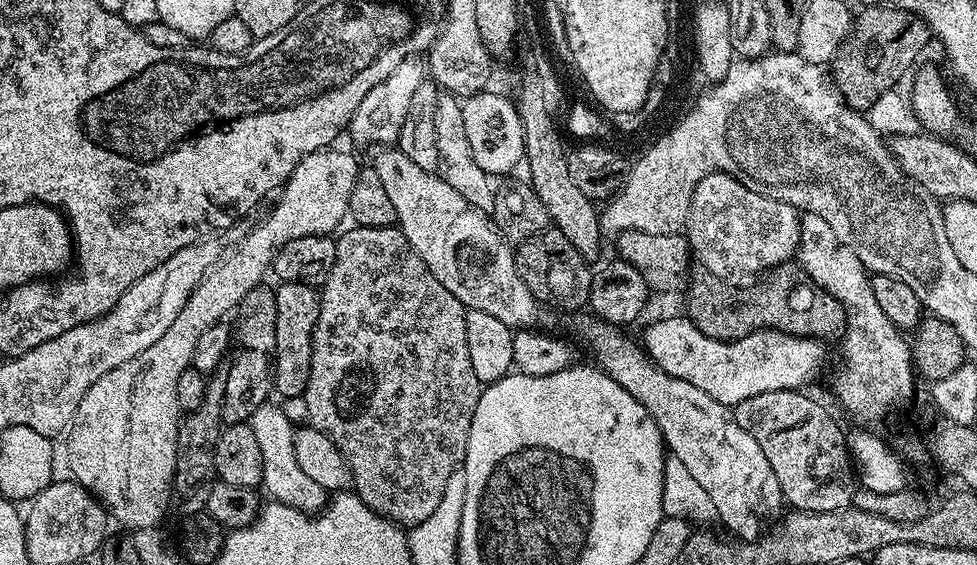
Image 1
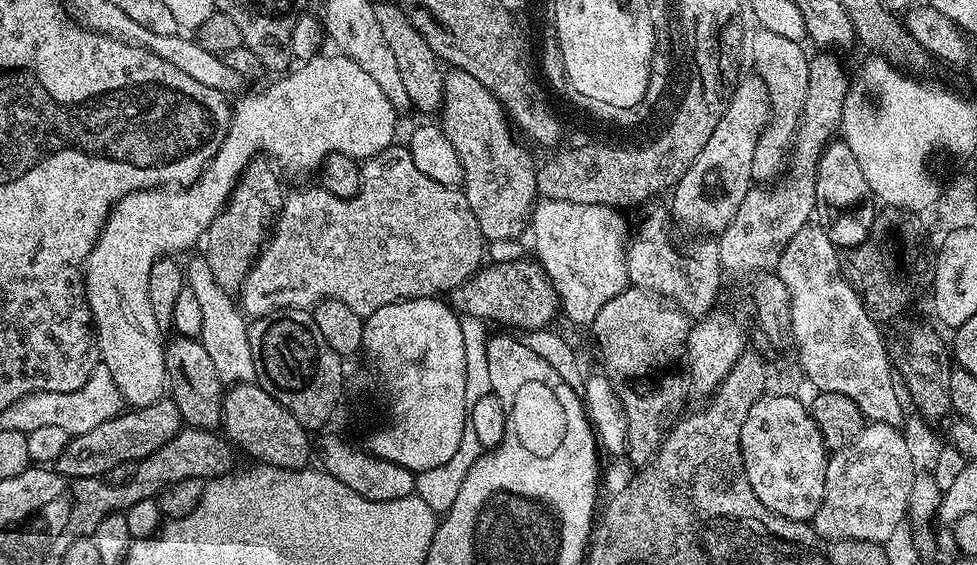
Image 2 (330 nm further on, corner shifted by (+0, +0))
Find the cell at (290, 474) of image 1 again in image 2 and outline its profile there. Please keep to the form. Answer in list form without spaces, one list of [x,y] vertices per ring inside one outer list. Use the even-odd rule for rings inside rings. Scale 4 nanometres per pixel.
[[[207,259],[192,260],[186,264],[186,284],[194,290],[202,306],[202,330],[199,340],[206,346],[206,354],[214,361],[214,370],[221,385],[251,384],[257,379],[256,354],[253,337],[248,337],[248,324],[237,301],[230,297],[229,289],[218,286],[214,274],[208,269]]]

